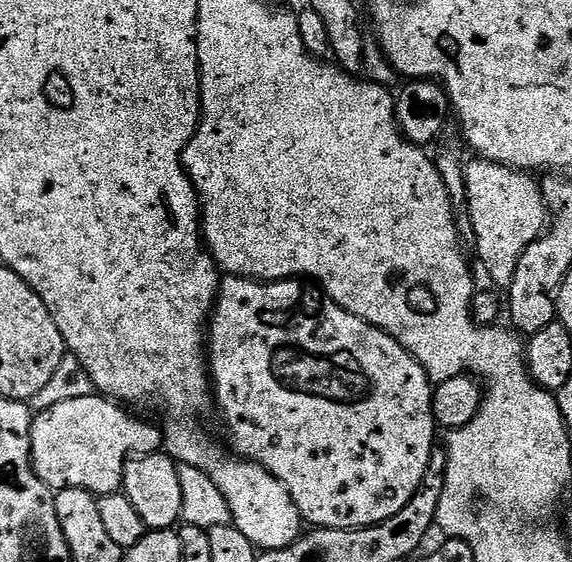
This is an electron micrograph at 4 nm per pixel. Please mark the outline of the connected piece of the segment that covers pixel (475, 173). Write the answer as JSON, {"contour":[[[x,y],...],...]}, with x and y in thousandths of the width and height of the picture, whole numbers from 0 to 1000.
{"contour":[[[825,283],[809,299],[815,354],[820,356],[827,418],[832,420],[829,448],[839,456],[839,472],[853,484],[855,496],[862,500],[858,505],[886,511],[899,496],[906,461],[913,461],[920,440],[953,413],[962,393],[946,324],[935,322],[930,317],[935,313],[921,306],[844,283]]]}

